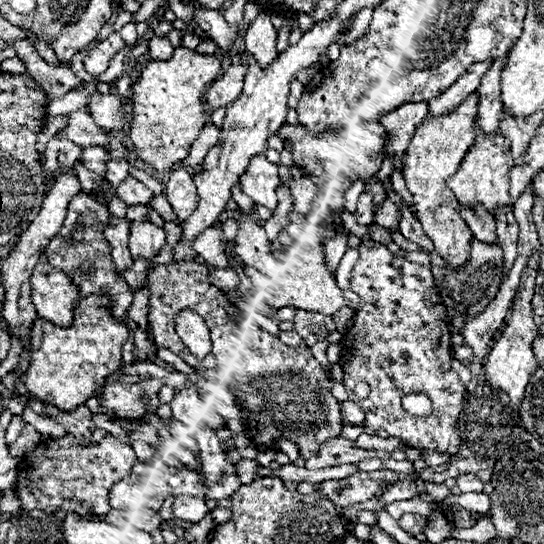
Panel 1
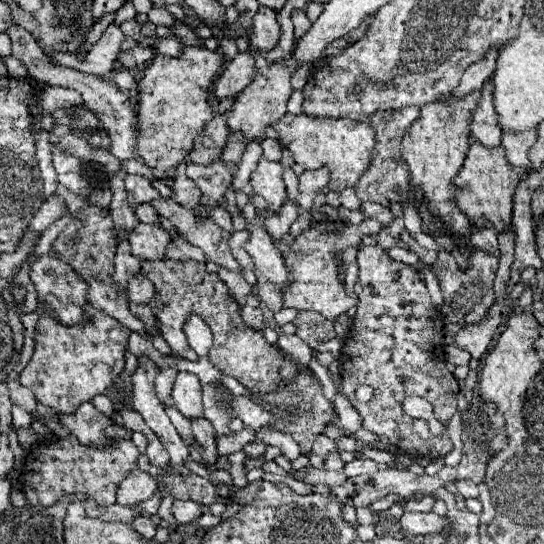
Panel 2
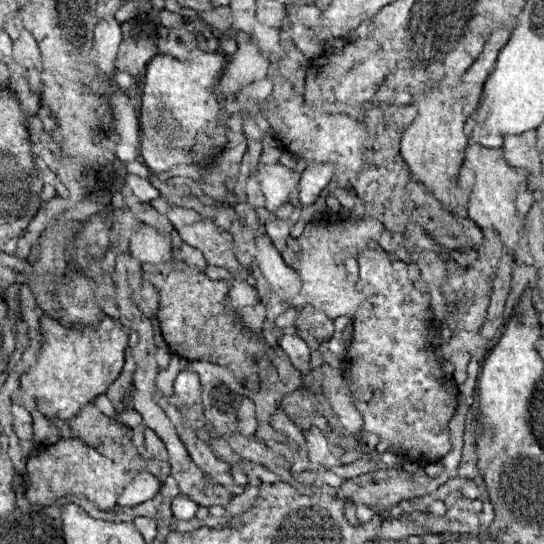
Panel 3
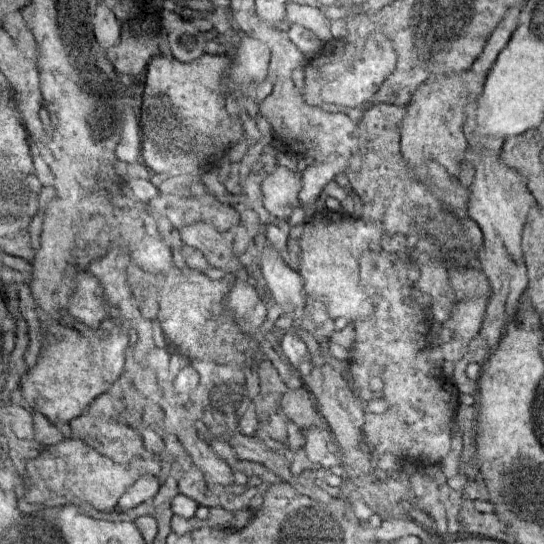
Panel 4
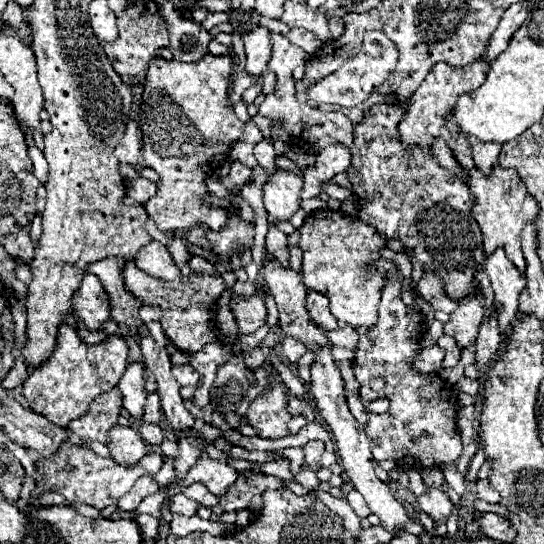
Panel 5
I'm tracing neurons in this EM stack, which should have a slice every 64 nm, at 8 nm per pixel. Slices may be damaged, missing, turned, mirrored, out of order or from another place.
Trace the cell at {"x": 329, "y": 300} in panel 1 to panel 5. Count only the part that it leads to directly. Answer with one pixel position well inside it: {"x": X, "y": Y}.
{"x": 337, "y": 249}

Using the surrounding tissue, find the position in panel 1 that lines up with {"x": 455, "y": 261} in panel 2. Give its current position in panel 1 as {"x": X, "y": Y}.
{"x": 457, "y": 257}

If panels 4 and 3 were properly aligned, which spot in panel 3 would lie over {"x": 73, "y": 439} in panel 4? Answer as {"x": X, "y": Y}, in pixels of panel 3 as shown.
{"x": 73, "y": 439}

